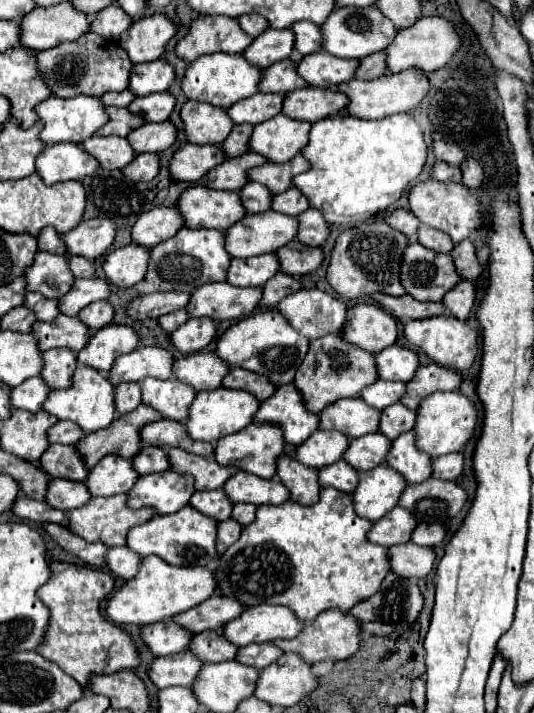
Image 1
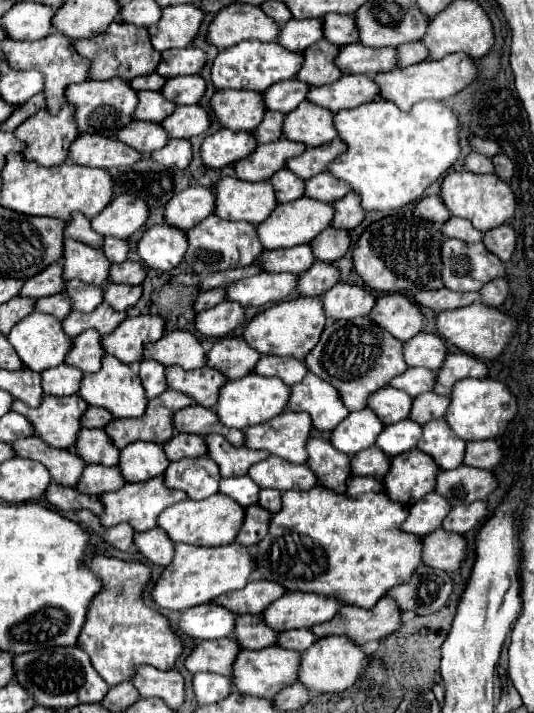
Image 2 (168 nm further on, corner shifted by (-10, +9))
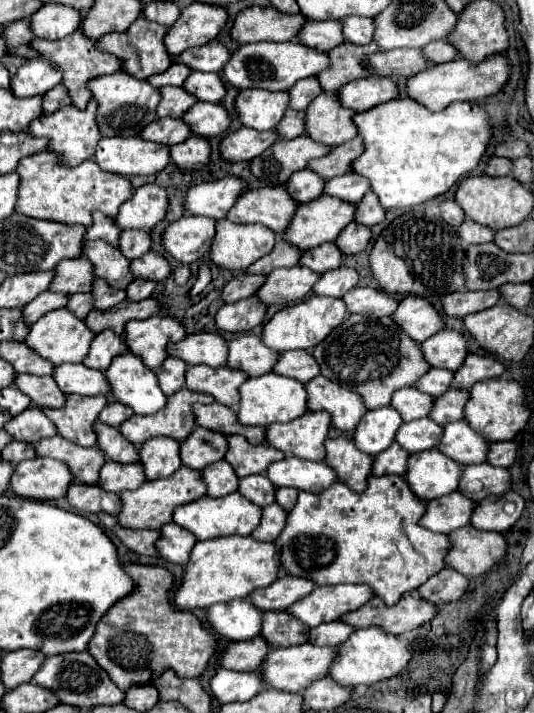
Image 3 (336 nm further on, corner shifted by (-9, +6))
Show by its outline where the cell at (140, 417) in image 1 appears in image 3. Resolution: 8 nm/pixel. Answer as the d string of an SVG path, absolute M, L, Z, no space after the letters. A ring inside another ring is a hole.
M183 387L167 397L167 405L161 411L153 415L133 415L119 425L119 431L135 447L153 437L183 441L195 427L191 411L193 403L213 403L213 397Z

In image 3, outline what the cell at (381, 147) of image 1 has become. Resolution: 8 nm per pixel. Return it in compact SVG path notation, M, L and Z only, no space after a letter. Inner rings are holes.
M391 99L373 109L353 115L359 137L363 139L363 153L351 163L351 171L365 177L371 185L371 191L379 197L383 209L413 207L427 199L439 197L453 187L457 179L473 171L487 147L491 135L491 123L487 113L471 103L451 103L443 111L429 111L413 99Z

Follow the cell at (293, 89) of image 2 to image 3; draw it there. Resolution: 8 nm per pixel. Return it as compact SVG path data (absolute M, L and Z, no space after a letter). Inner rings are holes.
M315 77L301 79L293 87L289 87L289 109L295 111L305 111L305 107L321 93L321 87L317 85Z

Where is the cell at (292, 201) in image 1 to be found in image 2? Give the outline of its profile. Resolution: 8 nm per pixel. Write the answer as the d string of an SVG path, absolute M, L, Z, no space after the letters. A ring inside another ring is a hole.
M328 172L306 180L306 196L316 198L316 200L334 204L334 200L340 200L348 192L350 192L350 188L346 188L346 184L342 184L342 180L338 180L336 176L330 176Z

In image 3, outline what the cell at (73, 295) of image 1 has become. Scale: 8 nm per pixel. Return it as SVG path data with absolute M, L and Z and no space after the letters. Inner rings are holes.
M145 253L139 259L131 261L131 273L137 279L151 279L151 281L163 281L165 277L169 277L171 267L169 263L155 255L155 253Z

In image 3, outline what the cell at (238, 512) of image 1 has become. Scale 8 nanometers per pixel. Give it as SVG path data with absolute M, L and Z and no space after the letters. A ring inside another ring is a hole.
M281 487L275 491L275 501L277 505L281 505L285 511L291 511L293 509L293 503L297 501L297 489L287 489L287 487Z

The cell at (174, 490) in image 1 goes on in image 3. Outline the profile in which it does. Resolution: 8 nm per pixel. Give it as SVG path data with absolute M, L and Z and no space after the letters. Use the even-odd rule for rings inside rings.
M223 459L219 463L211 463L201 471L201 481L207 487L207 497L223 497L229 495L233 491L237 491L239 479L233 473L233 469L229 467L229 463L225 463Z

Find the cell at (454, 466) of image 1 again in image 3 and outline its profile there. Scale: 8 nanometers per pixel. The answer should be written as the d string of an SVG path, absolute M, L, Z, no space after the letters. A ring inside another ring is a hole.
M513 441L489 443L487 463L493 467L509 467L515 461L515 455L517 455L517 445Z

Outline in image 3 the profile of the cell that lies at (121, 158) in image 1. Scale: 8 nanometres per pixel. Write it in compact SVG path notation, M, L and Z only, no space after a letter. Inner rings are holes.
M173 117L157 119L155 123L149 123L147 127L143 127L139 133L139 137L145 141L163 143L169 147L185 141L189 135L191 135L189 127L185 127L185 123L181 119L173 119Z

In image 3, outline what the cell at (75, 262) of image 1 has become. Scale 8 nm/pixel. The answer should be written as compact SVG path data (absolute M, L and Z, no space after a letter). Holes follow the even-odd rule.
M123 231L119 235L119 251L127 259L137 259L149 251L151 239L147 231Z

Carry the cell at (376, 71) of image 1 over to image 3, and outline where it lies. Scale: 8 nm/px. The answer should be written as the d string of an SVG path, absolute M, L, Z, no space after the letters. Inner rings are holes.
M441 39L441 41L433 41L433 43L425 45L423 47L423 55L425 55L425 59L429 59L429 63L439 65L439 63L453 61L457 57L457 51L453 49L451 43L447 43L445 39Z

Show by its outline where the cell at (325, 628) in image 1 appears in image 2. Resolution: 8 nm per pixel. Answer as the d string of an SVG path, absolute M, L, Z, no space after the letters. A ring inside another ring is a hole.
M384 596L370 610L354 608L352 604L342 606L342 610L332 620L322 622L312 630L320 638L328 634L346 634L356 644L364 644L364 642L380 640L394 634L402 624L400 616L402 612L398 612L398 604L394 604L394 600Z

